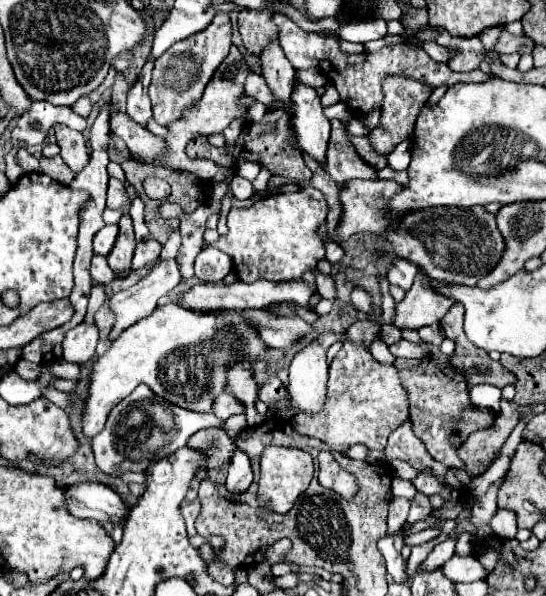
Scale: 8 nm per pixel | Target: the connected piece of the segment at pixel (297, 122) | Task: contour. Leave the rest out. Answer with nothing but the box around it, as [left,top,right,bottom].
[291,82,329,166]

